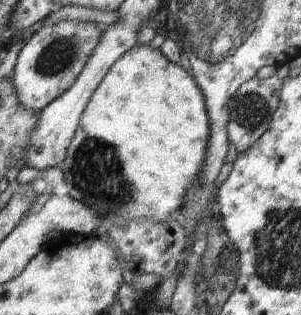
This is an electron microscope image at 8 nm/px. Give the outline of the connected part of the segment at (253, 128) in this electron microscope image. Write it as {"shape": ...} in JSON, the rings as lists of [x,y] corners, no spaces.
{"shape":[[[275,75],[266,79],[253,77],[244,82],[228,104],[228,137],[235,144],[237,151],[245,152],[269,128],[274,112],[277,110],[283,81]]]}

